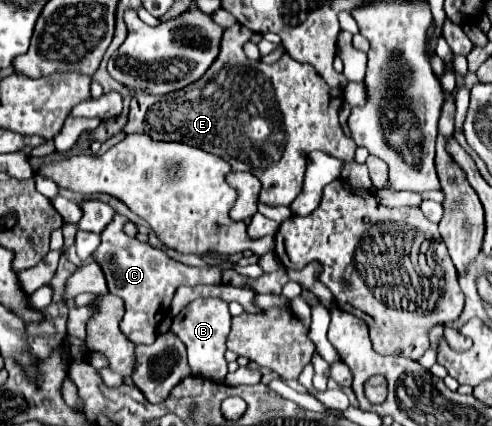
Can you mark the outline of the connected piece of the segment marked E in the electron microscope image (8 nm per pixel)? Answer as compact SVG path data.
M241 24L227 28L221 38L219 56L197 82L163 96L133 96L125 132L149 134L155 140L185 142L221 156L233 166L233 170L249 170L261 180L263 190L259 200L267 206L291 206L291 202L301 194L307 158L313 150L321 150L329 156L339 158L343 162L341 178L353 188L370 189L374 192L375 187L367 174L367 166L355 162L357 146L353 138L347 136L339 124L339 112L343 108L343 90L333 88L331 96L331 86L315 72L311 64L295 62L287 54L283 54L281 60L271 66L263 64L261 60L249 60L243 54L243 44L251 38L251 34L253 32L243 28Z

